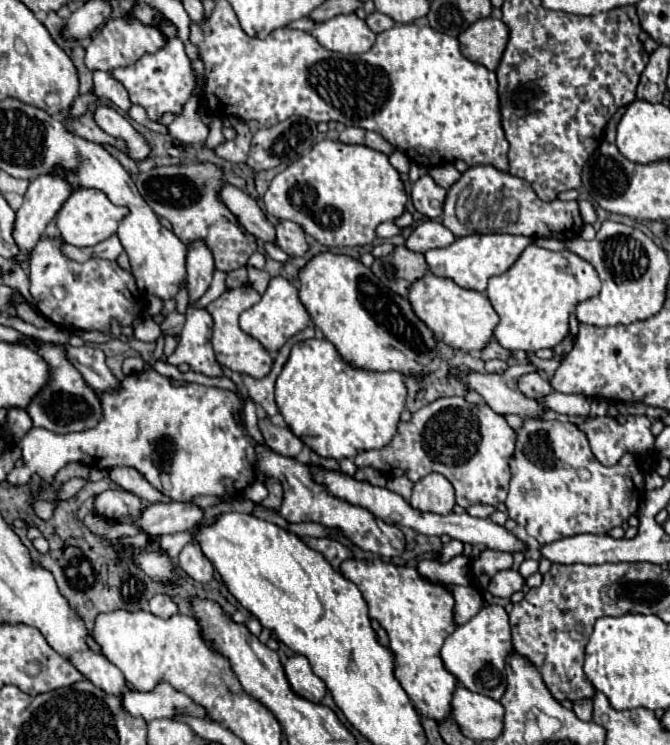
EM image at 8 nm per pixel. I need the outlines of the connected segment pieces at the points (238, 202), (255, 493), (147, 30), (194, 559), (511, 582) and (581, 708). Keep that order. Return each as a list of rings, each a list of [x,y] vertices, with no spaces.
[[[230,183],[222,185],[218,197],[250,235],[254,235],[260,241],[274,241],[274,225],[266,219],[264,211],[252,197],[248,197]]]
[[[254,481],[244,489],[244,499],[250,499],[252,503],[262,503],[266,499],[266,495],[268,495],[268,491],[266,491],[264,483],[260,483],[260,481]]]
[[[108,19],[102,29],[92,37],[92,43],[86,49],[86,67],[90,71],[112,71],[116,67],[126,67],[136,63],[146,53],[156,53],[164,49],[166,37],[154,25],[142,25],[140,21],[126,19]]]
[[[188,543],[180,555],[178,555],[178,565],[198,583],[210,583],[214,579],[214,567],[212,563],[202,555],[198,545]]]
[[[504,569],[498,571],[488,585],[488,591],[496,597],[510,597],[512,593],[520,591],[524,587],[524,577],[516,569]]]
[[[590,699],[574,701],[574,703],[572,703],[572,711],[576,713],[578,719],[582,719],[582,721],[590,721],[590,717],[592,717],[592,701],[590,701]]]

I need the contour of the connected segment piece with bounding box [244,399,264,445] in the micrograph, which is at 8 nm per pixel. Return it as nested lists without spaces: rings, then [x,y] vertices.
[[[246,399],[246,401],[244,401],[244,415],[246,415],[244,419],[246,419],[248,433],[252,435],[252,439],[258,441],[260,445],[264,445],[262,433],[260,433],[260,429],[258,429],[258,409],[256,409],[256,405],[252,403],[252,399]]]

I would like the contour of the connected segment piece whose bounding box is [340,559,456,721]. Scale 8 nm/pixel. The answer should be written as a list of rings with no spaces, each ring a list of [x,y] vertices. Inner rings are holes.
[[[346,559],[340,563],[340,573],[356,583],[368,603],[370,619],[376,619],[388,633],[388,647],[394,655],[394,677],[408,693],[414,707],[422,715],[442,721],[450,713],[450,699],[456,687],[454,675],[446,673],[440,659],[444,639],[456,629],[452,621],[454,599],[446,587],[422,579],[414,567],[398,567],[384,561]]]

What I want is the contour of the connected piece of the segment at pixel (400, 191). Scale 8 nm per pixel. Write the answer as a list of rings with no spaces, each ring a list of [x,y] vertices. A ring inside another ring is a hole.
[[[324,139],[308,155],[278,173],[264,195],[266,211],[294,221],[326,247],[362,247],[378,239],[376,227],[404,213],[406,191],[388,157],[366,145],[344,145]],[[300,189],[300,191],[298,191]]]

